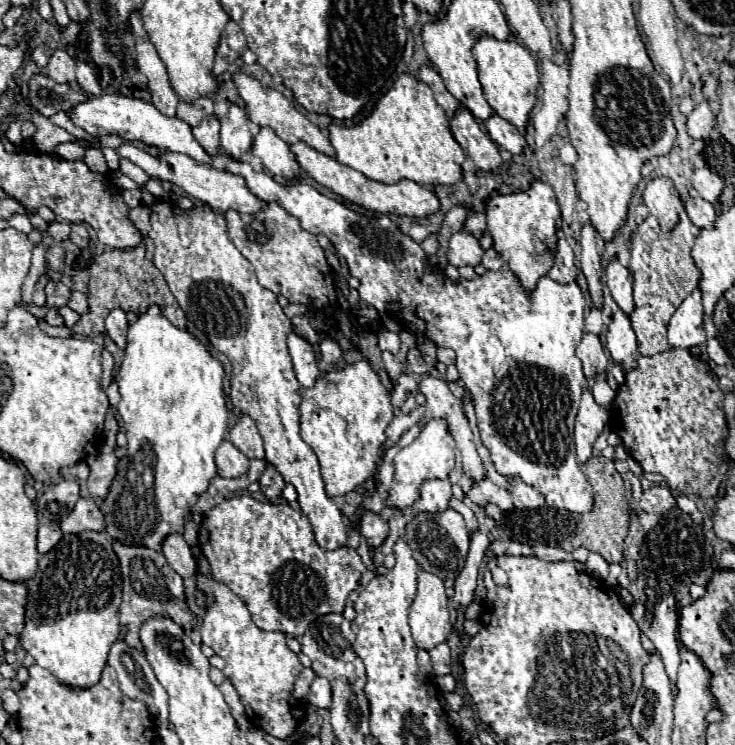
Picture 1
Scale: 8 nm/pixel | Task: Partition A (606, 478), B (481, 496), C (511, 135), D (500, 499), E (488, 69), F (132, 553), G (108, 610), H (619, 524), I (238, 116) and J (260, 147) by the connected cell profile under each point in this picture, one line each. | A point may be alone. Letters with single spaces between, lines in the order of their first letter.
A H
B D
C
E
F
G
I
J

